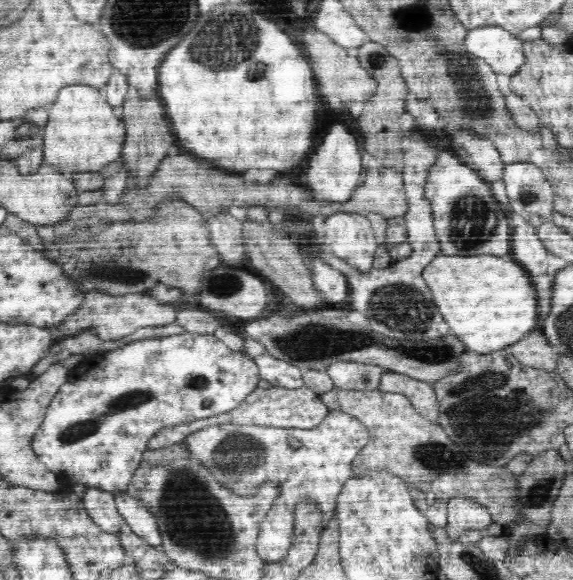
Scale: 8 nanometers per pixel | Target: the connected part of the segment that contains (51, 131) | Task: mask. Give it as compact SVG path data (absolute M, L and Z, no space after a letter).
M66 85L58 91L58 99L50 107L50 119L43 137L43 161L68 175L74 172L98 172L101 167L120 159L125 135L124 123L114 115L114 109L102 99L98 89L90 85Z

